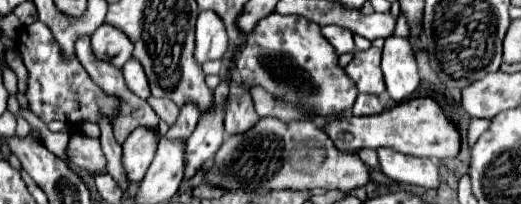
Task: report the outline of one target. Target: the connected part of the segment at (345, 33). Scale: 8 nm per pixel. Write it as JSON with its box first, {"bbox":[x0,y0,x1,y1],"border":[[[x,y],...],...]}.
{"bbox":[322,25,354,53],"border":[[[326,25],[322,27],[322,33],[328,37],[328,41],[334,45],[336,53],[350,53],[354,51],[354,41],[352,41],[352,33],[348,29],[340,29],[340,25]]]}

